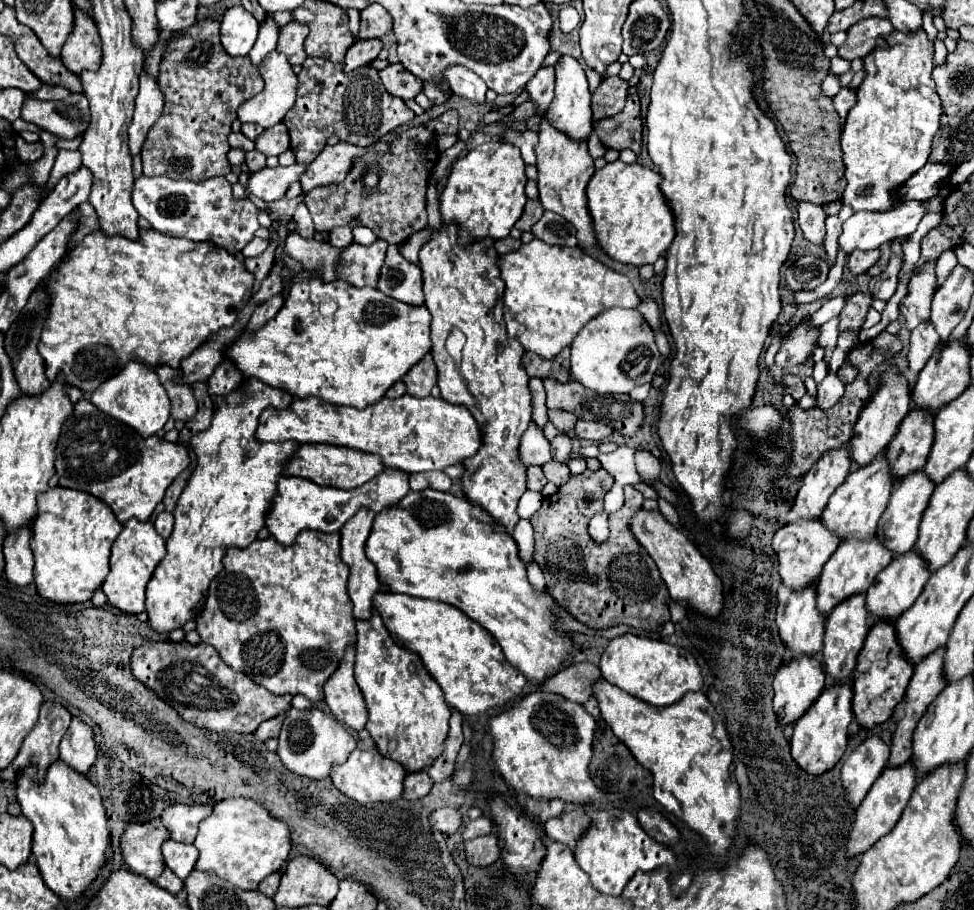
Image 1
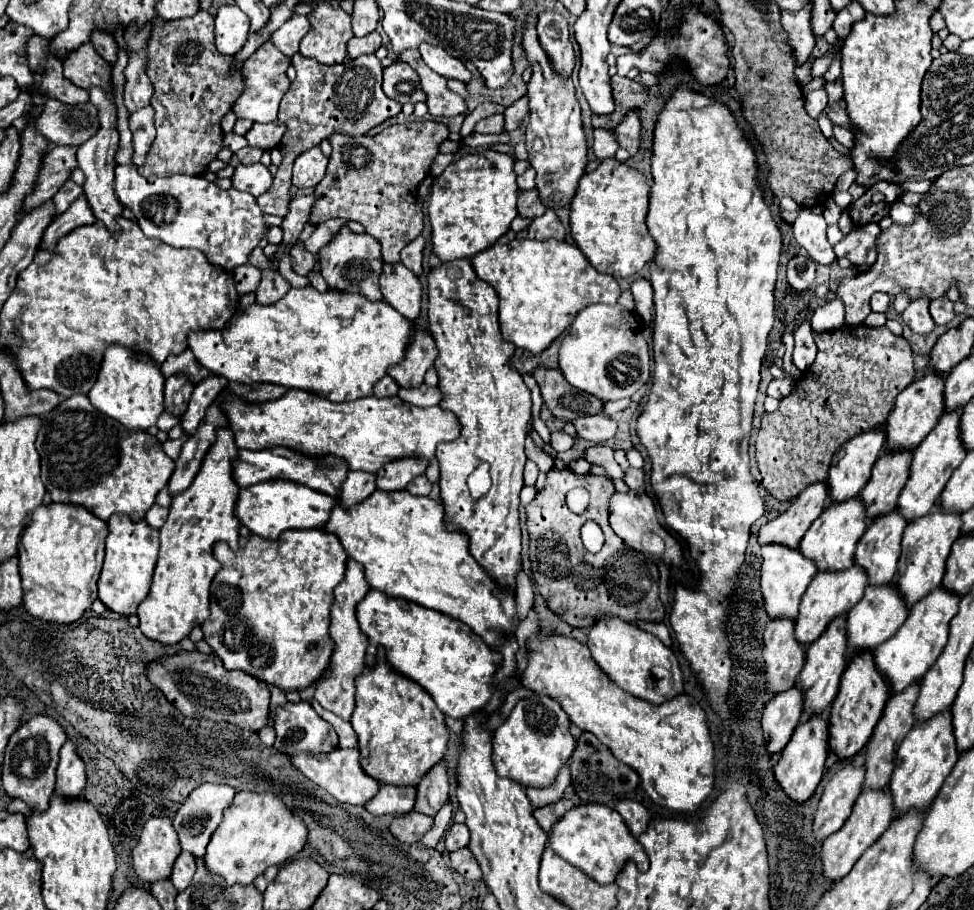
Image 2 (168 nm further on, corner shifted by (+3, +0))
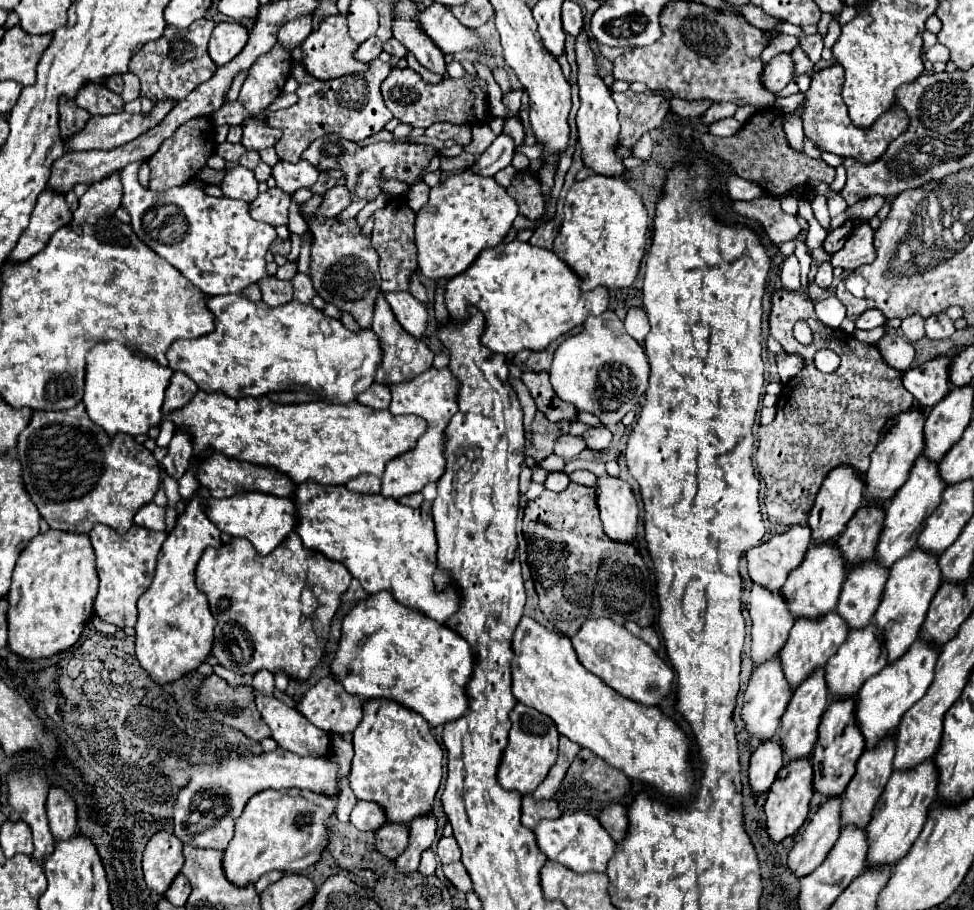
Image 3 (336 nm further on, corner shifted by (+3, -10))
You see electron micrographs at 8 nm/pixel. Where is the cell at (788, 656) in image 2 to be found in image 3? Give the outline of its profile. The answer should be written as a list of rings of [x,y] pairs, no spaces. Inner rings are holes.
[[[778,659],[766,661],[758,669],[754,669],[752,679],[750,679],[750,683],[744,691],[744,697],[742,697],[744,703],[742,703],[742,709],[740,709],[740,719],[746,725],[748,737],[756,739],[756,743],[772,741],[776,737],[776,731],[780,727],[780,717],[786,711],[790,697],[792,697],[792,691],[790,691],[788,683],[782,675],[782,667],[780,667]]]

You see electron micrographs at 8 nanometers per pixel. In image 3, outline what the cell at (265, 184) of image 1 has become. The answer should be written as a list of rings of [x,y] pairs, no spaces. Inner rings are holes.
[[[234,165],[226,171],[220,189],[226,197],[242,199],[242,201],[254,201],[258,195],[258,181],[254,179],[254,173],[242,165]]]

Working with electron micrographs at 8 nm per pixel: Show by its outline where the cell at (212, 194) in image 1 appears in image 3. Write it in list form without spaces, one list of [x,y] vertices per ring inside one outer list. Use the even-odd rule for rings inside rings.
[[[140,161],[130,163],[120,171],[124,185],[122,207],[132,217],[132,229],[138,239],[142,239],[152,251],[176,267],[190,283],[194,283],[194,287],[208,297],[242,293],[244,287],[258,283],[268,275],[264,255],[268,253],[270,243],[276,239],[276,231],[272,225],[254,221],[248,213],[246,201],[208,197],[192,183],[156,193],[138,183],[138,167]],[[164,205],[176,205],[184,215],[188,229],[164,229]]]

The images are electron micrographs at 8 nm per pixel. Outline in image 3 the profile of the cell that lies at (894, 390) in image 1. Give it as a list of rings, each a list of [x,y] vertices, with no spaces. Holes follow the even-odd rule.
[[[852,467],[832,469],[828,473],[822,489],[818,491],[816,503],[810,511],[808,527],[812,531],[812,545],[830,543],[832,539],[836,539],[846,529],[846,523],[852,519],[852,515],[862,507],[862,499],[864,499],[862,495],[864,495],[864,481]]]

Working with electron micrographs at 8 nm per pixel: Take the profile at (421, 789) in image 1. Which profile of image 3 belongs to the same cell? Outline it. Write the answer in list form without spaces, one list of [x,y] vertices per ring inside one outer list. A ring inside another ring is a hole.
[[[358,801],[350,813],[350,823],[360,831],[378,831],[386,823],[386,815],[382,815],[382,807],[374,801]]]

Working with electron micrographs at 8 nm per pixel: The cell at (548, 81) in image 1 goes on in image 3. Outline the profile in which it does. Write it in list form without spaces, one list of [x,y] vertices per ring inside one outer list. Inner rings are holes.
[[[498,135],[496,141],[480,155],[480,159],[468,167],[470,171],[474,171],[476,175],[482,177],[492,177],[496,175],[500,169],[508,167],[514,155],[514,143],[508,135]]]

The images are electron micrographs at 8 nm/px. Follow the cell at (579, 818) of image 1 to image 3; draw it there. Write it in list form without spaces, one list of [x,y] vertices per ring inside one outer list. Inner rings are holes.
[[[522,795],[522,825],[534,829],[540,819],[556,819],[560,817],[558,805],[554,799],[550,801],[536,801],[532,795]]]

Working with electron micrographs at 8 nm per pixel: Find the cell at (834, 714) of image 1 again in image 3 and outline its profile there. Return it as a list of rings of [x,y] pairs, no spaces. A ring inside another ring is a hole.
[[[796,759],[790,761],[786,767],[778,771],[776,781],[772,783],[766,803],[764,803],[764,813],[766,813],[766,833],[768,837],[778,843],[784,841],[786,837],[792,837],[798,833],[802,823],[808,817],[808,803],[812,799],[812,767],[808,759]]]

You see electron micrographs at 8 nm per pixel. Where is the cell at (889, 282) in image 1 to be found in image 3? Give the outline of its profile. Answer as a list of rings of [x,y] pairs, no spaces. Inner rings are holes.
[[[870,309],[870,311],[864,311],[864,313],[858,317],[858,321],[856,321],[856,329],[870,331],[870,329],[874,329],[874,327],[882,327],[884,321],[886,321],[886,317],[884,317],[880,311]]]

